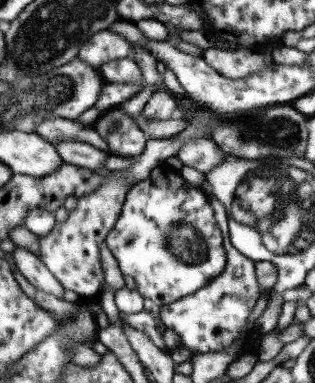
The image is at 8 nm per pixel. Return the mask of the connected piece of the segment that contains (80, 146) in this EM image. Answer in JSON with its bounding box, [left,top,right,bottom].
[51,140,108,171]

